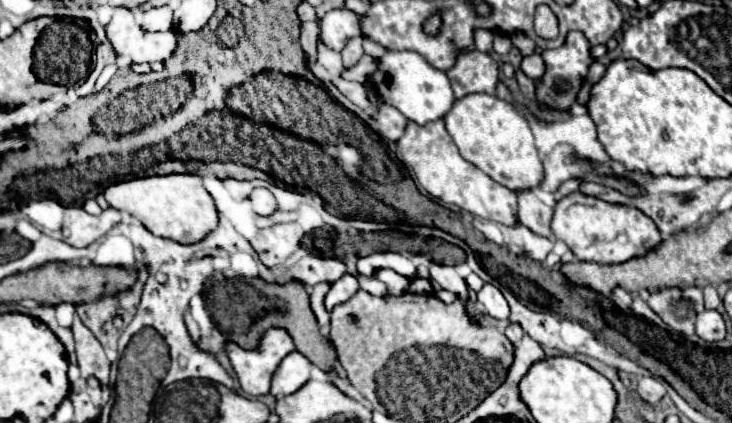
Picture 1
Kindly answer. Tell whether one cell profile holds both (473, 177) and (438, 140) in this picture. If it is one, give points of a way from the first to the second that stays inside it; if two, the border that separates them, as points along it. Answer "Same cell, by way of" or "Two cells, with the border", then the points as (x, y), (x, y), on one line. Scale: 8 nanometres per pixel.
Same cell, by way of (452, 162)

